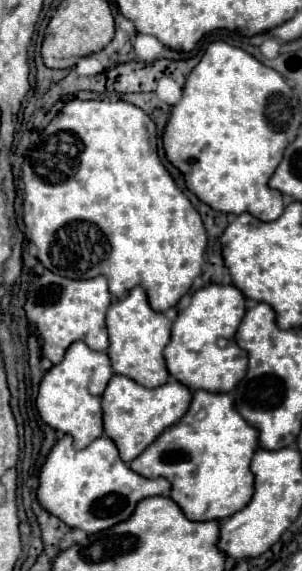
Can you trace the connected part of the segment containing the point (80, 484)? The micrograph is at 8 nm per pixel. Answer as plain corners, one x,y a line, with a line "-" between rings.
63,435
39,471
37,499
41,507
47,513
55,513
67,527
85,533
99,533
125,521
141,499
155,495
169,495
169,481
145,479
131,471
129,465
119,459
117,447
109,437
99,437
89,447
77,451
73,449
71,435

